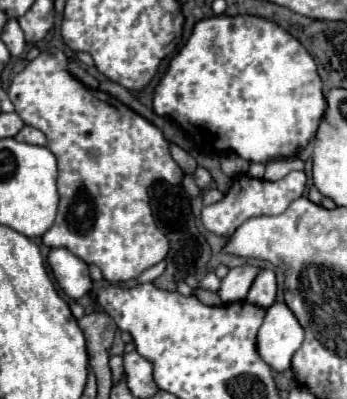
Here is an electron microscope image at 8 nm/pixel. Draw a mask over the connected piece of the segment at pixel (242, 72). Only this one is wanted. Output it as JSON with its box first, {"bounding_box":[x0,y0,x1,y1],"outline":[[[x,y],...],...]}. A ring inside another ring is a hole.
{"bounding_box":[153,16,327,162],"outline":[[[217,16],[217,18],[207,18],[207,20],[201,20],[201,22],[195,24],[187,46],[171,60],[171,64],[167,68],[167,74],[163,76],[161,84],[155,90],[153,110],[159,116],[171,118],[185,132],[189,132],[193,142],[197,144],[197,148],[203,150],[205,154],[217,156],[217,154],[223,154],[223,152],[235,152],[235,154],[239,154],[241,158],[245,158],[249,162],[267,162],[267,160],[271,160],[275,156],[299,154],[309,144],[309,140],[315,136],[315,132],[319,128],[319,122],[323,120],[325,108],[327,108],[327,102],[323,98],[321,88],[323,88],[323,84],[321,84],[319,74],[317,74],[315,60],[309,56],[309,52],[303,48],[303,44],[295,36],[291,36],[287,30],[283,30],[279,24],[275,24],[271,20],[265,20],[265,18],[259,18],[259,16]]]}

